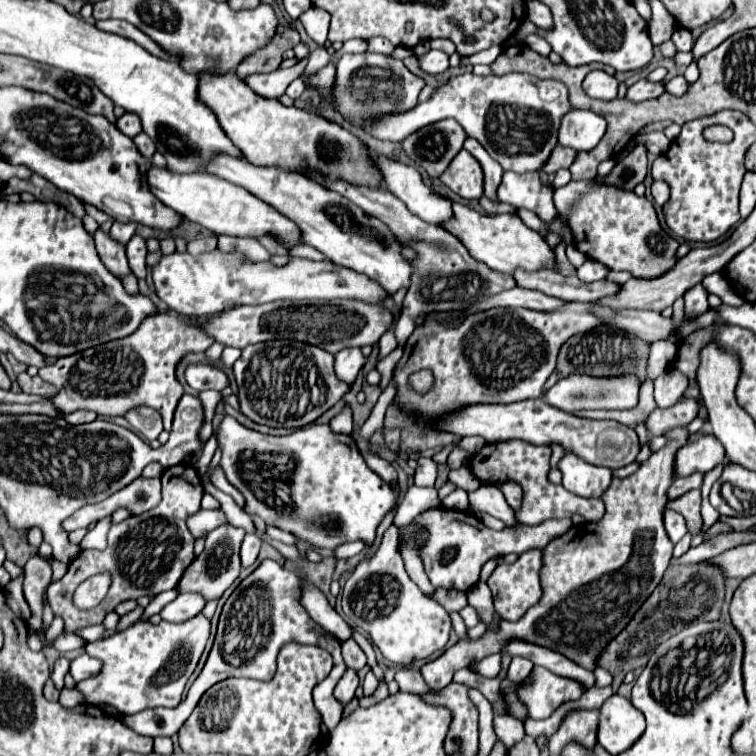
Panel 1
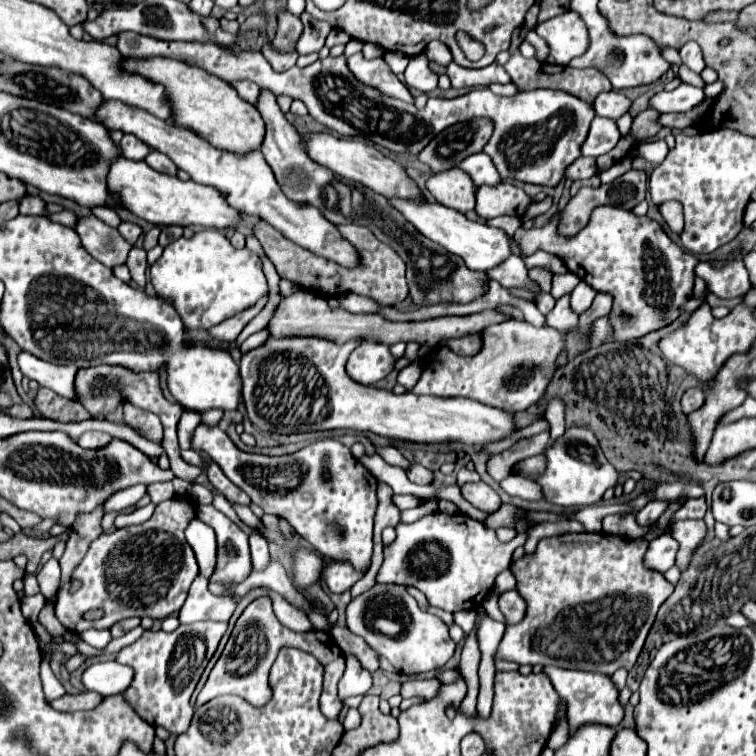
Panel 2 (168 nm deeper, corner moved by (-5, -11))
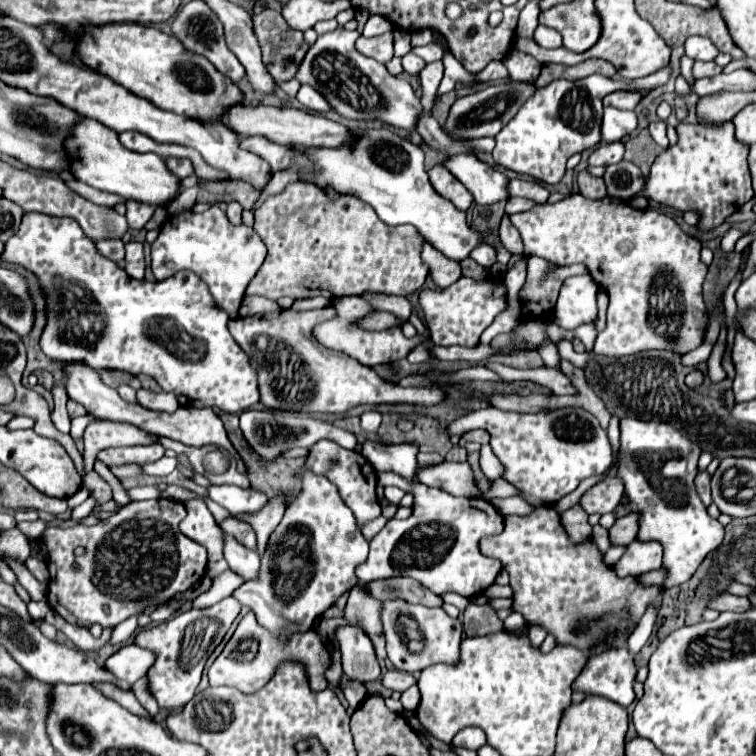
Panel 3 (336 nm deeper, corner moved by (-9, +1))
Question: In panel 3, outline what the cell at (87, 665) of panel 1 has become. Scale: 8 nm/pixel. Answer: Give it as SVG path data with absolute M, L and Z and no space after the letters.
M124 644L116 654L106 660L106 668L114 672L114 676L120 676L122 680L134 684L152 668L154 660L156 654L152 650L140 648L136 644Z

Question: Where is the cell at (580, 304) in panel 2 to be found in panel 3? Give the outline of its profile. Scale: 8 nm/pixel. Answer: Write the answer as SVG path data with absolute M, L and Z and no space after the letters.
M590 274L566 278L560 288L552 322L556 322L566 330L572 330L580 324L596 320L598 314L596 294L598 294L598 284Z

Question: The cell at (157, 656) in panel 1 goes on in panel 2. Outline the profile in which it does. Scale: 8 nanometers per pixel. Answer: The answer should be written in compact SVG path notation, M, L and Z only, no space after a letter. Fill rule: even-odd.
M194 622L194 624L182 624L174 632L164 630L144 630L144 634L130 646L124 646L116 654L116 662L126 664L134 670L132 684L122 692L128 706L134 708L134 712L148 724L160 724L168 728L174 734L186 732L190 726L190 720L194 716L194 708L190 706L190 696L202 676L204 666L216 652L216 646L226 632L226 622ZM186 636L198 636L206 644L206 656L202 664L196 664L196 660L188 658L188 646Z

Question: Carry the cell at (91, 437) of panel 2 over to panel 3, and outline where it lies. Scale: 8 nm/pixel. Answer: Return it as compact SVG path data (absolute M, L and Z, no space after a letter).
M90 422L84 432L84 464L86 470L92 470L96 454L106 446L138 446L138 444L156 444L158 436L146 434L140 428L130 424L114 424L114 422Z

